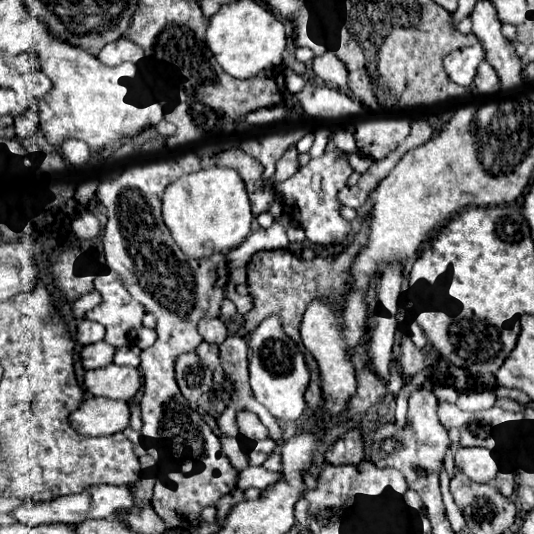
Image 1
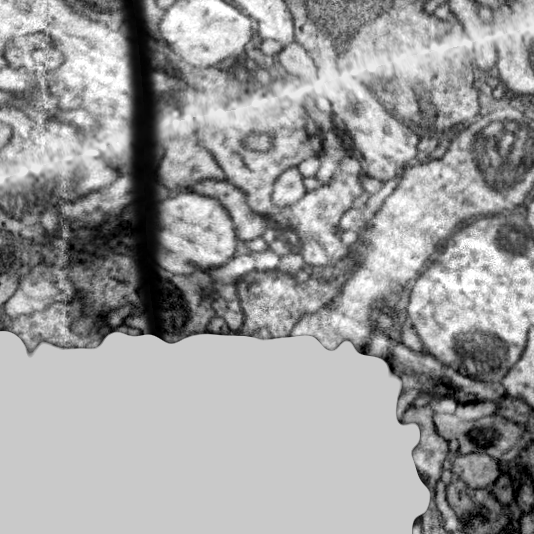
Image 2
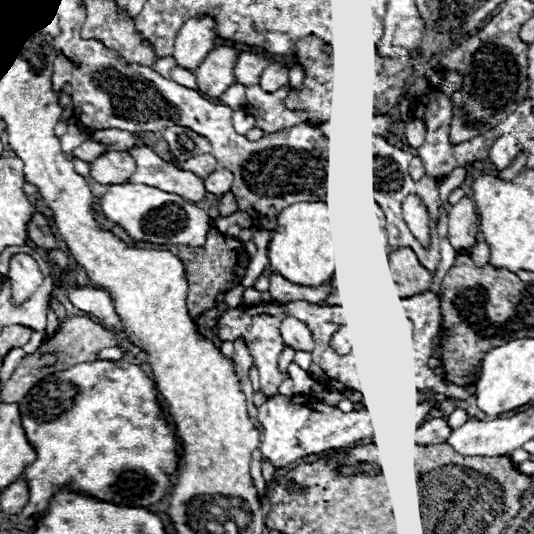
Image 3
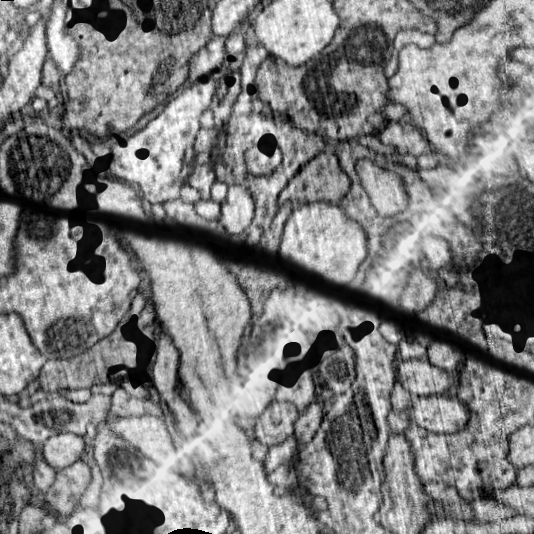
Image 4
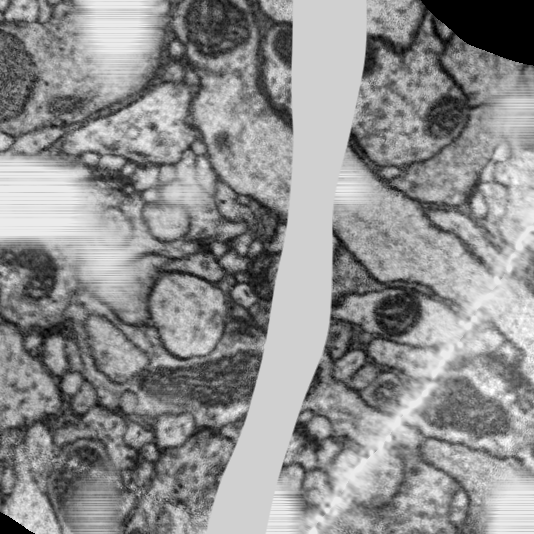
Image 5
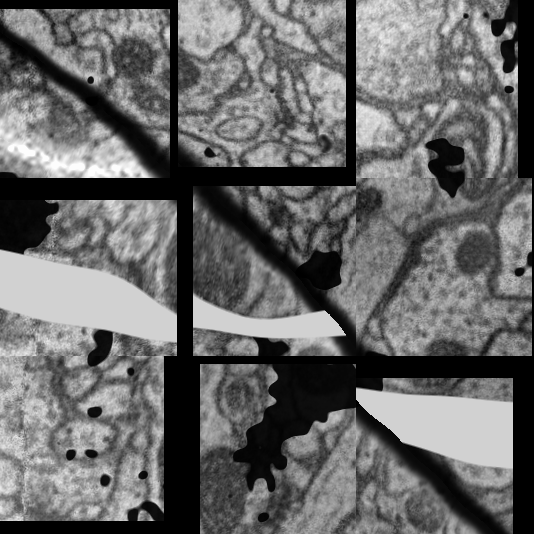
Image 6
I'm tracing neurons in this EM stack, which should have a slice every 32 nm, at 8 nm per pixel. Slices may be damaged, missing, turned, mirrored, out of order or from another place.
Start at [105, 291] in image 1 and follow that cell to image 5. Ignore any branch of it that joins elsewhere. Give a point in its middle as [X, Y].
[297, 447]

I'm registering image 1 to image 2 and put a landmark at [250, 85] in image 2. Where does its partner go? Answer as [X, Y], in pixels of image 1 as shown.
[285, 93]

